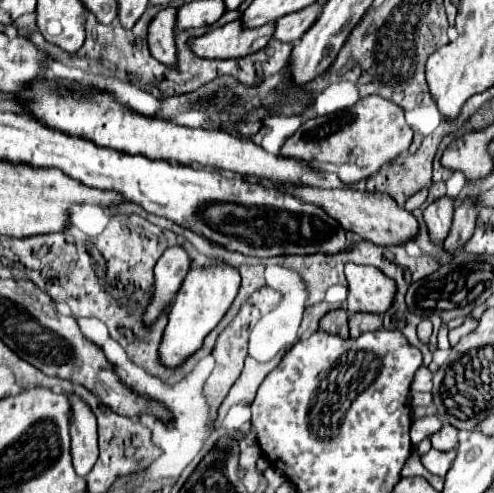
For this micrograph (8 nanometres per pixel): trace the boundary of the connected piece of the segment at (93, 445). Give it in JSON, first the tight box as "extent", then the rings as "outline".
{"extent":[71,395,99,477],"outline":[[[71,395],[71,409],[73,409],[73,421],[71,421],[71,457],[73,467],[77,475],[87,477],[87,473],[93,469],[99,447],[97,447],[97,421],[93,411],[83,403],[79,397]]]}

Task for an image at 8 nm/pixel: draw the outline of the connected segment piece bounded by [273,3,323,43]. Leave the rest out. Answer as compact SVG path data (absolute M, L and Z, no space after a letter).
M313 3L301 11L295 11L295 13L289 13L289 15L283 15L279 21L277 21L277 29L275 29L275 39L279 41L295 41L295 39L301 39L303 33L317 21L317 17L321 15L321 9L323 5L319 3Z

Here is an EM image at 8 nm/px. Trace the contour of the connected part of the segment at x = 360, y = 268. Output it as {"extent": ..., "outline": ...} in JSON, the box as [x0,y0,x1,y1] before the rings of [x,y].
{"extent":[345,265,395,315],"outline":[[[345,265],[345,275],[349,281],[347,309],[351,313],[377,313],[383,315],[391,309],[395,301],[395,281],[383,275],[375,267],[367,265]]]}

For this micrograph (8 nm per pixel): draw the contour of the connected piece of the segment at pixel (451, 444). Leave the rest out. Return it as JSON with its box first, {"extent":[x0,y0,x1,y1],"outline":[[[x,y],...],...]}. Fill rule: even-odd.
{"extent":[431,423,459,451],"outline":[[[449,423],[443,425],[441,431],[437,431],[435,435],[431,435],[433,449],[439,449],[439,451],[451,451],[451,449],[455,449],[457,447],[457,433],[459,431],[453,425],[449,425]],[[437,439],[439,439],[439,443],[437,443]]]}

